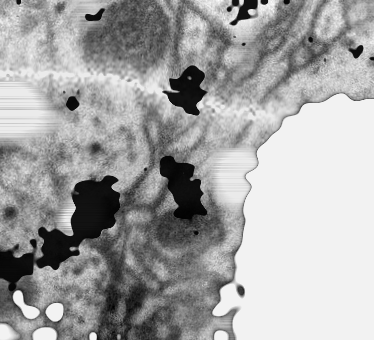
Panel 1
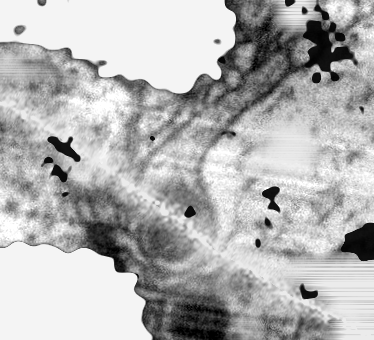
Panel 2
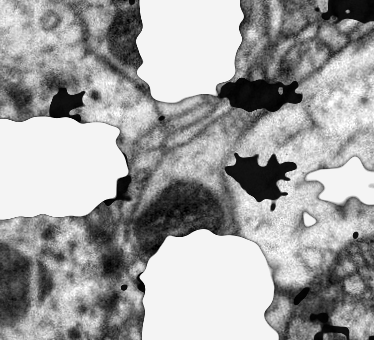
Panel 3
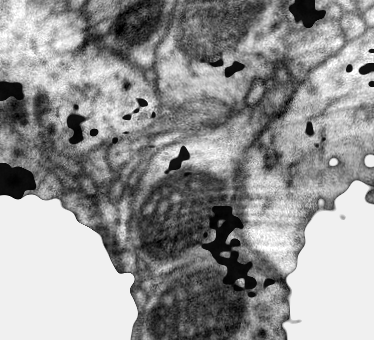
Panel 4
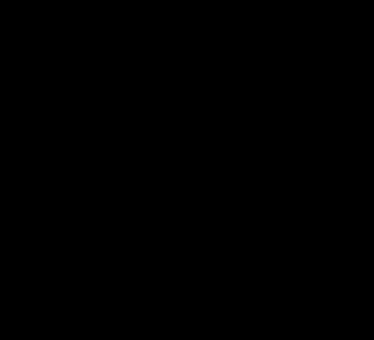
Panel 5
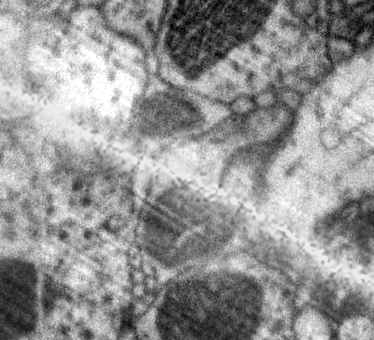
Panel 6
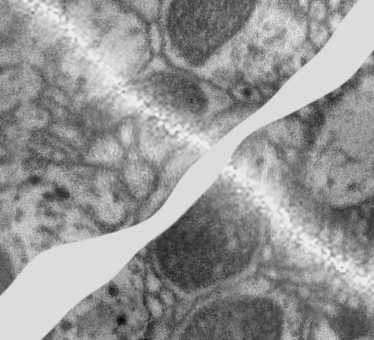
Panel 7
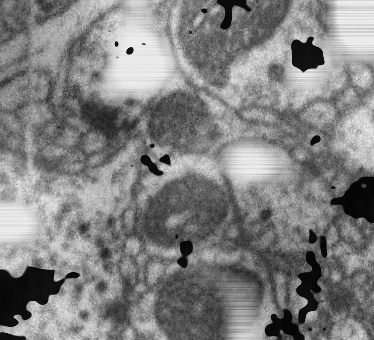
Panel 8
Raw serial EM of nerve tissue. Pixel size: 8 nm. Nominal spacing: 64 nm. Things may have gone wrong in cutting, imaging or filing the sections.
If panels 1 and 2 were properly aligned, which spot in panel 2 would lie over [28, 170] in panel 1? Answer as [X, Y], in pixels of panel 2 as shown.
[29, 162]

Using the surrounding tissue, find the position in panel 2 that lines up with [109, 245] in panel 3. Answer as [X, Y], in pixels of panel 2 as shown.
[115, 251]

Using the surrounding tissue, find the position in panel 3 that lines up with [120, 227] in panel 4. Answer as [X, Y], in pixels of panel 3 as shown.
[119, 229]

